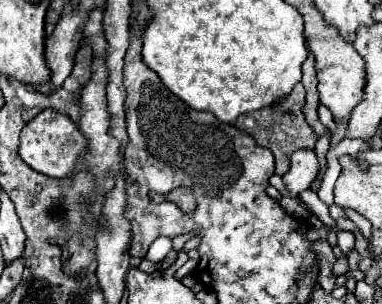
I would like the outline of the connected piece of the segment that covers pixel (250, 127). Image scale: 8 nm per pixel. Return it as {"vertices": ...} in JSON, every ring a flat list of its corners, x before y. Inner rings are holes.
{"vertices":[[298,82,292,92,280,100,276,100,274,104,266,106,266,108,260,108,256,112,250,112,250,114,242,114,236,118,234,126,248,132,256,144,272,150,274,158,276,158,276,174,278,176,284,176,284,172,288,172,288,164,290,164,290,156,294,150,300,150,300,148,314,148,316,144,316,132,312,130,312,126,306,122,306,116,304,116,304,104,306,104,306,90,302,86,302,82]]}

